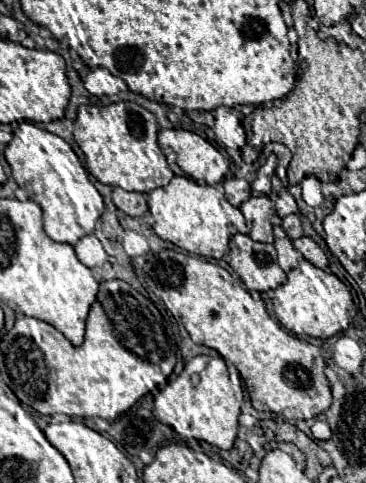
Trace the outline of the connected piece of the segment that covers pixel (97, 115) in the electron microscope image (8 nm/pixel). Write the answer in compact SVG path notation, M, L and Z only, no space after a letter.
M118 102L110 106L84 104L78 108L74 122L74 140L84 152L86 170L102 184L120 186L124 190L152 192L172 180L172 170L156 142L158 124L152 112L134 104Z

